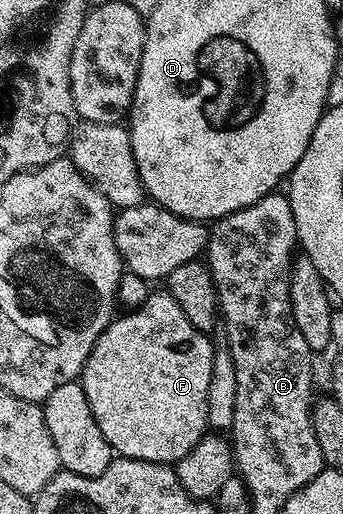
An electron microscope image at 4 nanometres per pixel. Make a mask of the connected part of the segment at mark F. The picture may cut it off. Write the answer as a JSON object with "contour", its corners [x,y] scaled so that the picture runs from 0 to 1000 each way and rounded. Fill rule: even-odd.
{"contour":[[[490,564],[437,566],[417,595],[353,613],[306,636],[300,650],[289,650],[242,712],[230,733],[242,767],[254,767],[265,805],[277,805],[289,837],[300,837],[300,852],[312,852],[344,889],[513,905],[577,864],[609,833],[603,757],[615,753],[624,663],[609,663],[601,648],[557,634],[545,611],[534,611],[522,588],[510,588]]]}

